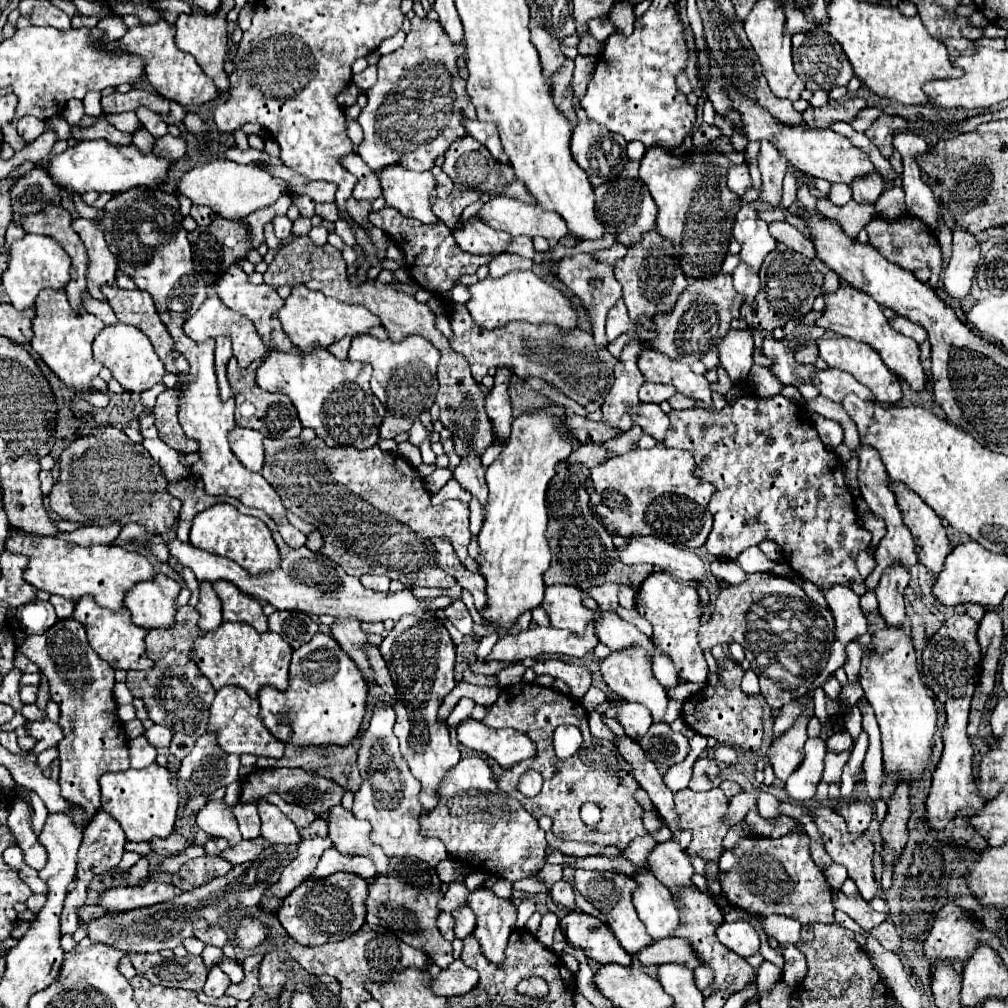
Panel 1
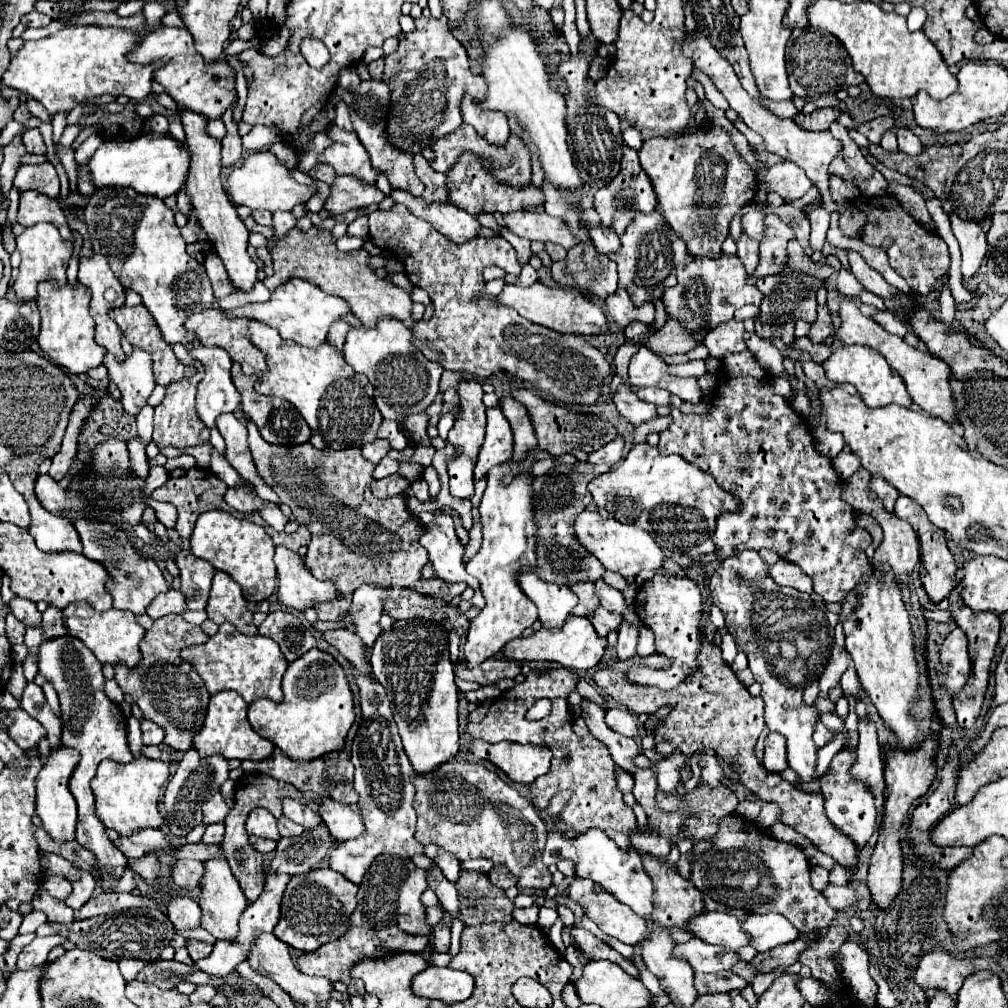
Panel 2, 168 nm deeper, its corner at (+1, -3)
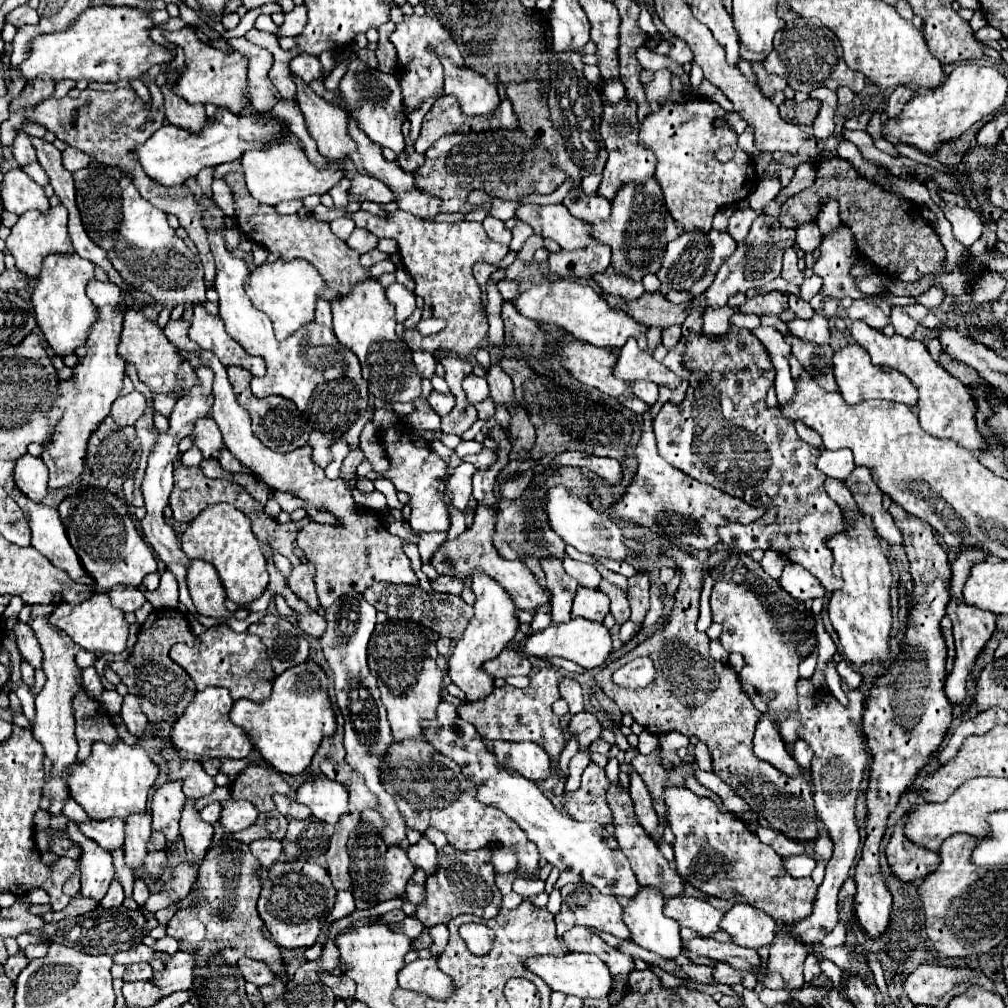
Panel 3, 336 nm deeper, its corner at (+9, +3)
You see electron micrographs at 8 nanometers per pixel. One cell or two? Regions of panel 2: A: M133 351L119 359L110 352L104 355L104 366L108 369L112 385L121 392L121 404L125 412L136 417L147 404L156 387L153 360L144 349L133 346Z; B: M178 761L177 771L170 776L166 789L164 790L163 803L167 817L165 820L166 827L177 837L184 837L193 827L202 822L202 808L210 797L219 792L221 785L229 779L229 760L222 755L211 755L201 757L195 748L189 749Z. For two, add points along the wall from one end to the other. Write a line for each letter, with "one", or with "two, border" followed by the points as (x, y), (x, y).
A: one
B: one

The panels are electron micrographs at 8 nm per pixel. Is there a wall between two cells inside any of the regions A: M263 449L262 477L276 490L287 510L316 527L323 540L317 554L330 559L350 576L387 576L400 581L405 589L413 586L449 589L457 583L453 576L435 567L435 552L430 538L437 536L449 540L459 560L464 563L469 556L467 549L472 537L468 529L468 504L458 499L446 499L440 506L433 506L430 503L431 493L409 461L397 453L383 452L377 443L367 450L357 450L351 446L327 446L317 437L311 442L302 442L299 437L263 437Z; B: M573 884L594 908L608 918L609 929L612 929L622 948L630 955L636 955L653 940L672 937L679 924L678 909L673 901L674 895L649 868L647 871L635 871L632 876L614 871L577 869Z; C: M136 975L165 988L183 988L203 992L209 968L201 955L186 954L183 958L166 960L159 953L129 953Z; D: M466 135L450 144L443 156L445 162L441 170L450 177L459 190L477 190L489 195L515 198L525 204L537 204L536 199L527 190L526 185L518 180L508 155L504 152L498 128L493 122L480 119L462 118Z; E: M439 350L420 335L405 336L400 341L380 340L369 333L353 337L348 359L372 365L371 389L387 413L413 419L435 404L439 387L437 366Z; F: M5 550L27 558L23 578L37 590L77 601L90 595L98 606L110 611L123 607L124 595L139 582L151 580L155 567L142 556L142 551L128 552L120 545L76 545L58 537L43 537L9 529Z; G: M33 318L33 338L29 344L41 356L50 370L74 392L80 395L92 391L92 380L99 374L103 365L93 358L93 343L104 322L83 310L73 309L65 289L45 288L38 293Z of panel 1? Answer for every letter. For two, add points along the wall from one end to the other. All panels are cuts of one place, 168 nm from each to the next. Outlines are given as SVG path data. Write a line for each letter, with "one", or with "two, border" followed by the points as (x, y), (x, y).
A: one
B: two, border (629, 876), (635, 885), (631, 892), (633, 906), (647, 933), (653, 939)
C: one
D: two, border (467, 133), (470, 133), (494, 158), (500, 162), (508, 163)
E: one
F: one
G: one

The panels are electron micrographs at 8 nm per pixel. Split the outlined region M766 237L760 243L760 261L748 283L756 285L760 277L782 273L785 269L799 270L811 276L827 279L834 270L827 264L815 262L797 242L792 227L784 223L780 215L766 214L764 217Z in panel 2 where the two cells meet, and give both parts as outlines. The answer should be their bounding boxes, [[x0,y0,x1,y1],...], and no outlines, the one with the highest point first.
[[748,214,795,285],[786,238,834,279]]

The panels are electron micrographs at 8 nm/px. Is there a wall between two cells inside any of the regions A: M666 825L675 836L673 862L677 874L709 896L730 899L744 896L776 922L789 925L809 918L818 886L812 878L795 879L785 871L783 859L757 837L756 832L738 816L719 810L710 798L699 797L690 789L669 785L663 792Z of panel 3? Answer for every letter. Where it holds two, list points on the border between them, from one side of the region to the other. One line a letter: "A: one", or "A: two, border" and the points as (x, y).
A: one

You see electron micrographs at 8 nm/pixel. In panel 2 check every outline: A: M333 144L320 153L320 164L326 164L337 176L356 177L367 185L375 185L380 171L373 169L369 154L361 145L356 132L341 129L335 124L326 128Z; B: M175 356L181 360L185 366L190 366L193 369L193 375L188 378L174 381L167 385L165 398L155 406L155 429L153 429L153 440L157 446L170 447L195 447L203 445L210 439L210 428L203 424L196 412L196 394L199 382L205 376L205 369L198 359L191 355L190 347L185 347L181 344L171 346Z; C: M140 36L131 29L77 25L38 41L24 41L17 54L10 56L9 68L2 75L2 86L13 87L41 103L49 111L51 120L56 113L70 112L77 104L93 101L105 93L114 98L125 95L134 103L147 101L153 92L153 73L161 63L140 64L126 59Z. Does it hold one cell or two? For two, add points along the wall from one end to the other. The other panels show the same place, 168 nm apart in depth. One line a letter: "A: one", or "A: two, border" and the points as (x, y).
A: one
B: one
C: one

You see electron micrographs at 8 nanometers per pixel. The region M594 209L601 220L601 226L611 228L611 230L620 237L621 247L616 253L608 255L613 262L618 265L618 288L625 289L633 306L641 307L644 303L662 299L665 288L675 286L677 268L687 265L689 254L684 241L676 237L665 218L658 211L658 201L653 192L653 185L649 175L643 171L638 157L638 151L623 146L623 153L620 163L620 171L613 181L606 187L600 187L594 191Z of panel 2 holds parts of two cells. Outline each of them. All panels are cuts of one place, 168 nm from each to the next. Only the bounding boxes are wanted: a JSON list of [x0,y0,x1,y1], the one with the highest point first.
[[594,146,658,237],[608,211,689,308]]

